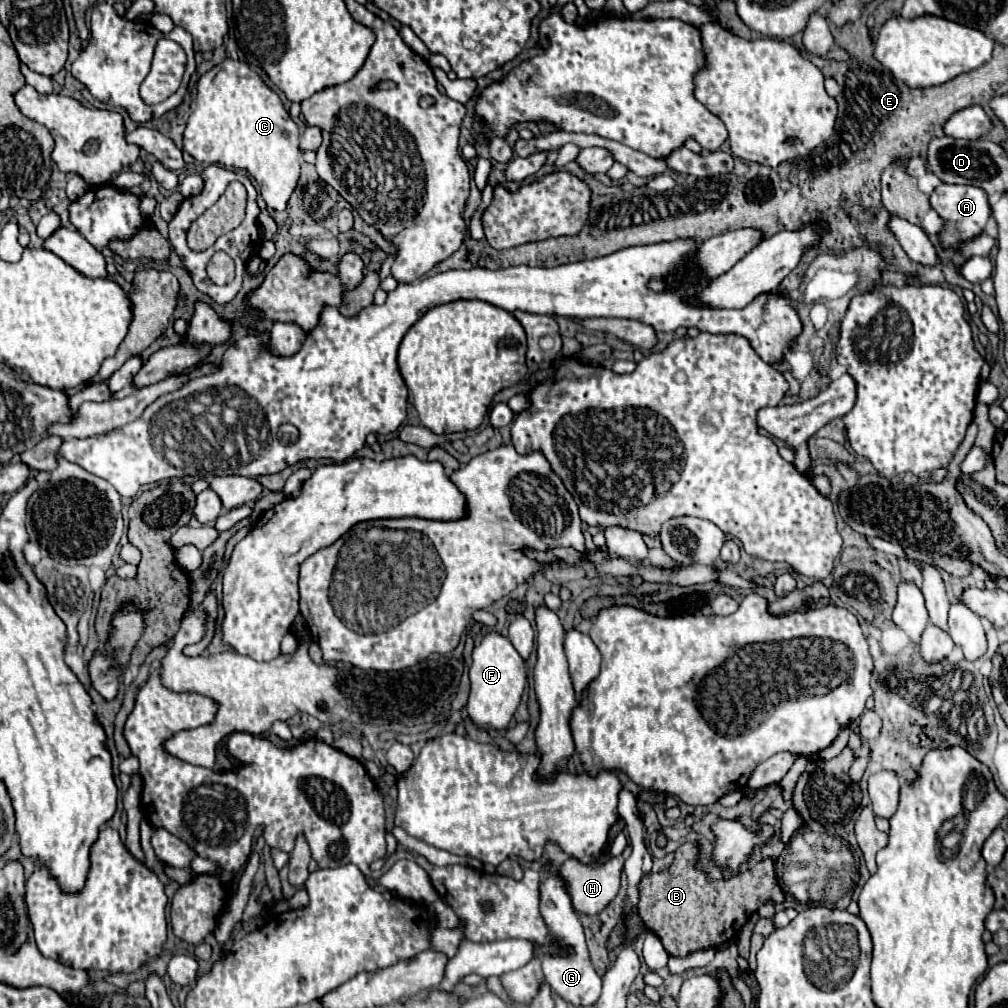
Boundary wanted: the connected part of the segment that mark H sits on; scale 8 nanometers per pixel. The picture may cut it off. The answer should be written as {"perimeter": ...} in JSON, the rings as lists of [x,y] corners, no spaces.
{"perimeter":[[[619,855],[593,867],[581,865],[577,859],[567,859],[559,867],[559,875],[563,875],[571,903],[579,915],[597,915],[613,901],[619,891],[625,859],[625,855]]]}

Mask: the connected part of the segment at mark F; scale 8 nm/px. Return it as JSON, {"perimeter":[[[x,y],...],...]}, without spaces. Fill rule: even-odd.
{"perimeter":[[[489,633],[481,645],[473,649],[473,663],[469,671],[471,679],[471,695],[467,703],[467,713],[471,723],[477,729],[495,729],[495,731],[505,731],[521,703],[521,695],[525,691],[527,683],[526,662],[521,659],[521,655],[515,651],[509,639]]]}

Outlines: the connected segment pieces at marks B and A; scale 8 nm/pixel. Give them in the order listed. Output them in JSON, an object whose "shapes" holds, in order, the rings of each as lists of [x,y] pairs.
{"shapes":[[[[687,841],[675,851],[675,859],[661,875],[645,875],[639,883],[639,915],[645,927],[655,933],[671,957],[685,957],[701,949],[717,949],[735,939],[745,921],[765,903],[781,903],[783,891],[775,875],[775,861],[763,859],[753,869],[729,879],[709,881],[697,869],[699,843]]],[[[941,183],[931,193],[931,205],[947,221],[943,231],[939,233],[939,239],[943,241],[943,245],[955,245],[959,241],[965,241],[965,239],[971,239],[971,237],[979,235],[983,231],[987,219],[991,217],[987,193],[983,189],[979,189],[979,187],[973,187],[973,185],[949,185],[949,183]]]]}

